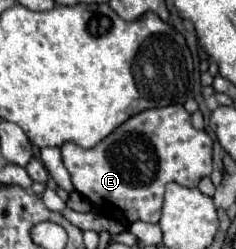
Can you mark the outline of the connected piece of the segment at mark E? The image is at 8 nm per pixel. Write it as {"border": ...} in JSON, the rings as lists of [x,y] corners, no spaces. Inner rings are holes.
{"border":[[[169,105],[169,107],[159,107],[159,109],[141,111],[141,113],[133,115],[131,119],[127,119],[119,129],[115,129],[109,137],[105,137],[105,139],[103,139],[97,147],[93,147],[93,149],[81,149],[81,147],[77,147],[75,143],[65,143],[65,145],[61,147],[63,163],[65,163],[65,167],[67,167],[69,175],[71,175],[71,181],[73,181],[75,191],[79,191],[83,197],[87,197],[87,199],[89,199],[97,209],[101,209],[103,213],[107,213],[107,215],[111,215],[111,217],[117,217],[117,219],[121,219],[121,221],[127,221],[129,225],[135,223],[135,221],[147,221],[147,223],[157,223],[157,221],[159,221],[159,217],[161,217],[161,207],[163,207],[163,189],[165,189],[167,183],[177,181],[177,183],[183,185],[183,187],[195,189],[203,177],[211,175],[211,165],[213,165],[213,161],[211,161],[211,151],[213,151],[213,141],[211,141],[211,137],[207,135],[207,131],[199,131],[199,129],[195,129],[195,127],[191,125],[191,115],[183,109],[183,105]],[[121,139],[141,139],[143,145],[137,145],[139,141],[135,141],[133,145],[127,147],[127,145],[121,145],[121,143],[119,143]]]}

